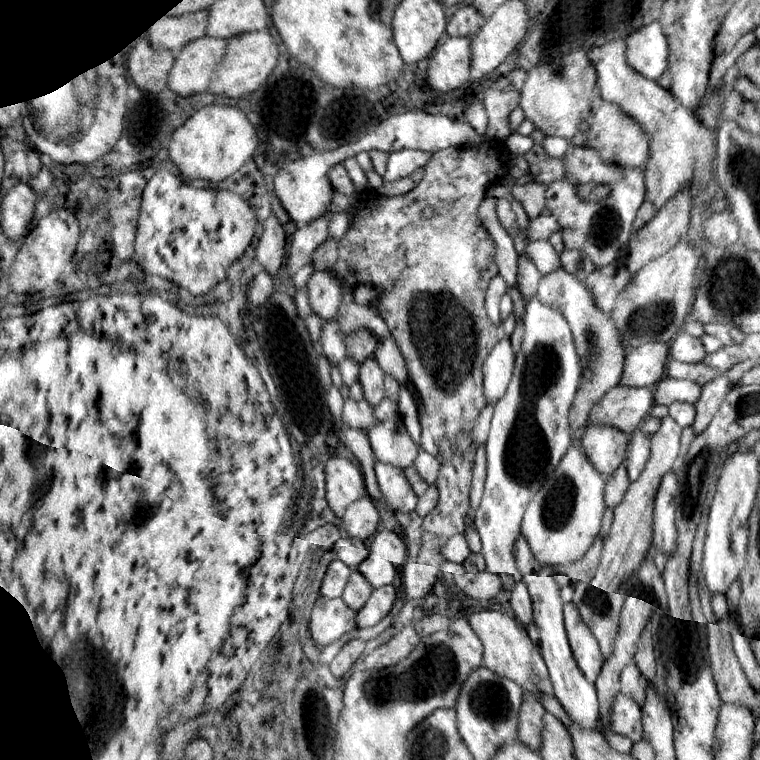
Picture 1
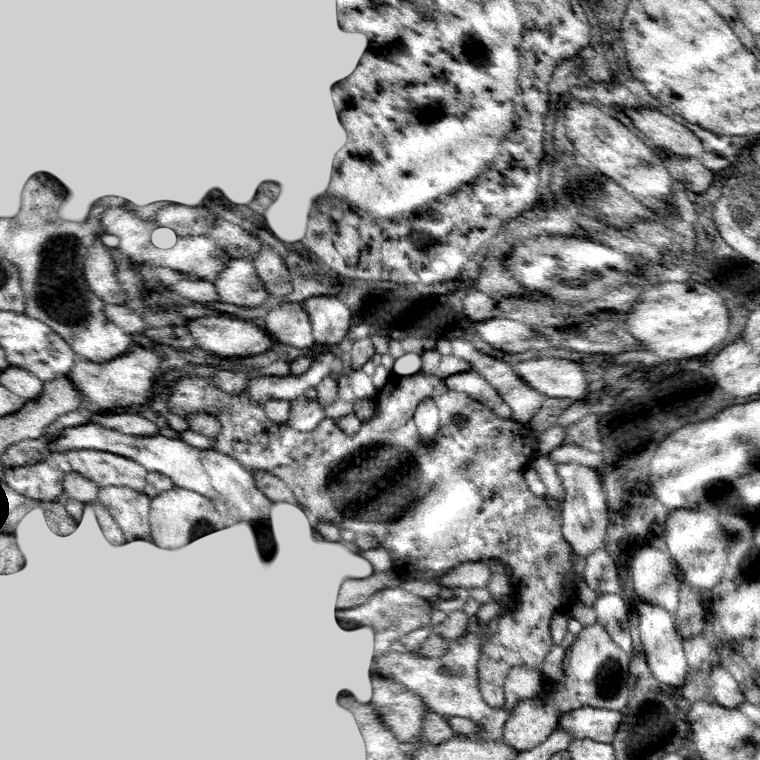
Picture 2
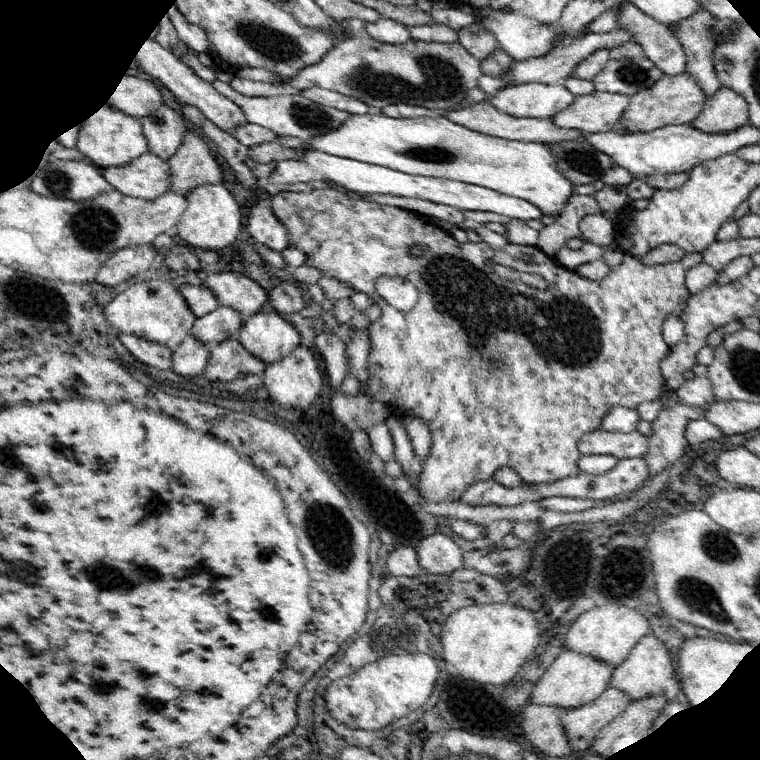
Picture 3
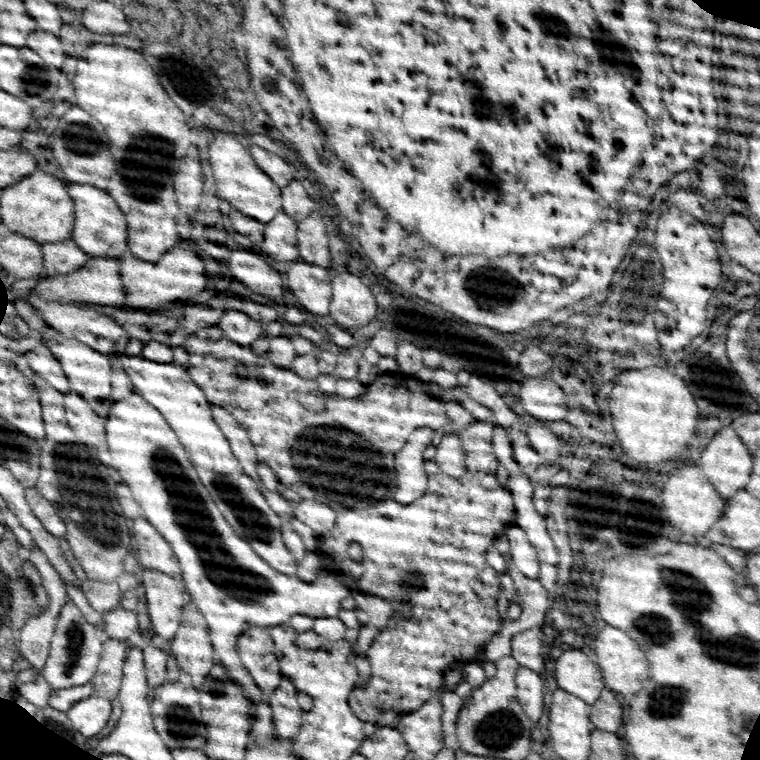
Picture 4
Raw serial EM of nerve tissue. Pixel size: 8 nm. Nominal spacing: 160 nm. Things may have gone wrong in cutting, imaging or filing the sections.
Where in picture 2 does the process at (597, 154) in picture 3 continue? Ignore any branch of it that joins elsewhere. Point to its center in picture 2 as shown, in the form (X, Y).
(402, 711)

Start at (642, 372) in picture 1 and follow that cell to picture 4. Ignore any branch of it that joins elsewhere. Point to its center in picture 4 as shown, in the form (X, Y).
(192, 646)

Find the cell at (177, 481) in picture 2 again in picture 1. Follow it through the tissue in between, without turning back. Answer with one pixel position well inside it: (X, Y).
(529, 434)

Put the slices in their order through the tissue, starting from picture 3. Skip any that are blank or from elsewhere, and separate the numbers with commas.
3, 4, 2, 1

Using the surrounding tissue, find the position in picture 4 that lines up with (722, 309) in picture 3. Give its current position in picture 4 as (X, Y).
(433, 737)

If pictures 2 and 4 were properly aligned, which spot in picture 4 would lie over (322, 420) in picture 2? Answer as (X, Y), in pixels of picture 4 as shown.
(304, 386)

